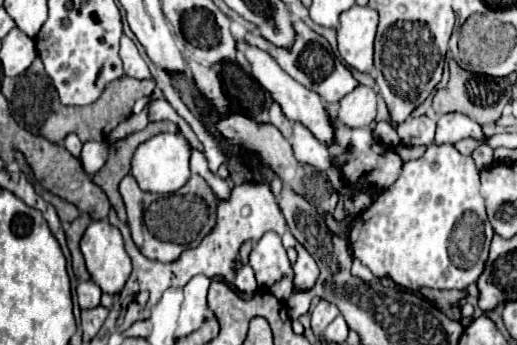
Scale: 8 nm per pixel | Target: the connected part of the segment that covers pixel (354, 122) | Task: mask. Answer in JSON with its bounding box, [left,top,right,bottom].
[338,86,376,128]

